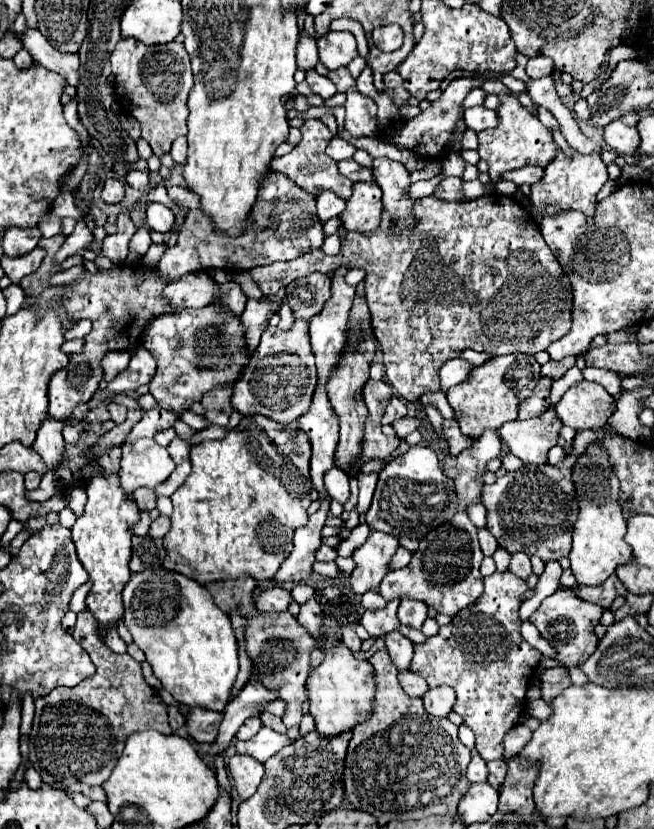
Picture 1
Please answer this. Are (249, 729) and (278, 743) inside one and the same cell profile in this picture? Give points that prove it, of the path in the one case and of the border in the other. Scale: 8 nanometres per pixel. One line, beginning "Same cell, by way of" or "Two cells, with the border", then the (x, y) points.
Two cells, with the border (235, 740), (248, 741), (249, 739), (253, 739), (253, 737), (255, 737), (255, 735), (257, 735), (257, 733), (264, 726)

